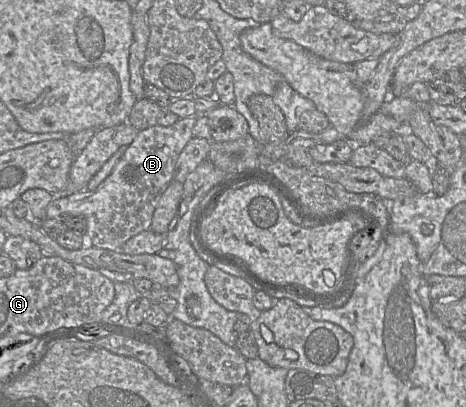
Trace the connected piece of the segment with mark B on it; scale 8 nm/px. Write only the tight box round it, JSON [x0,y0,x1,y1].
[46,116,197,250]

